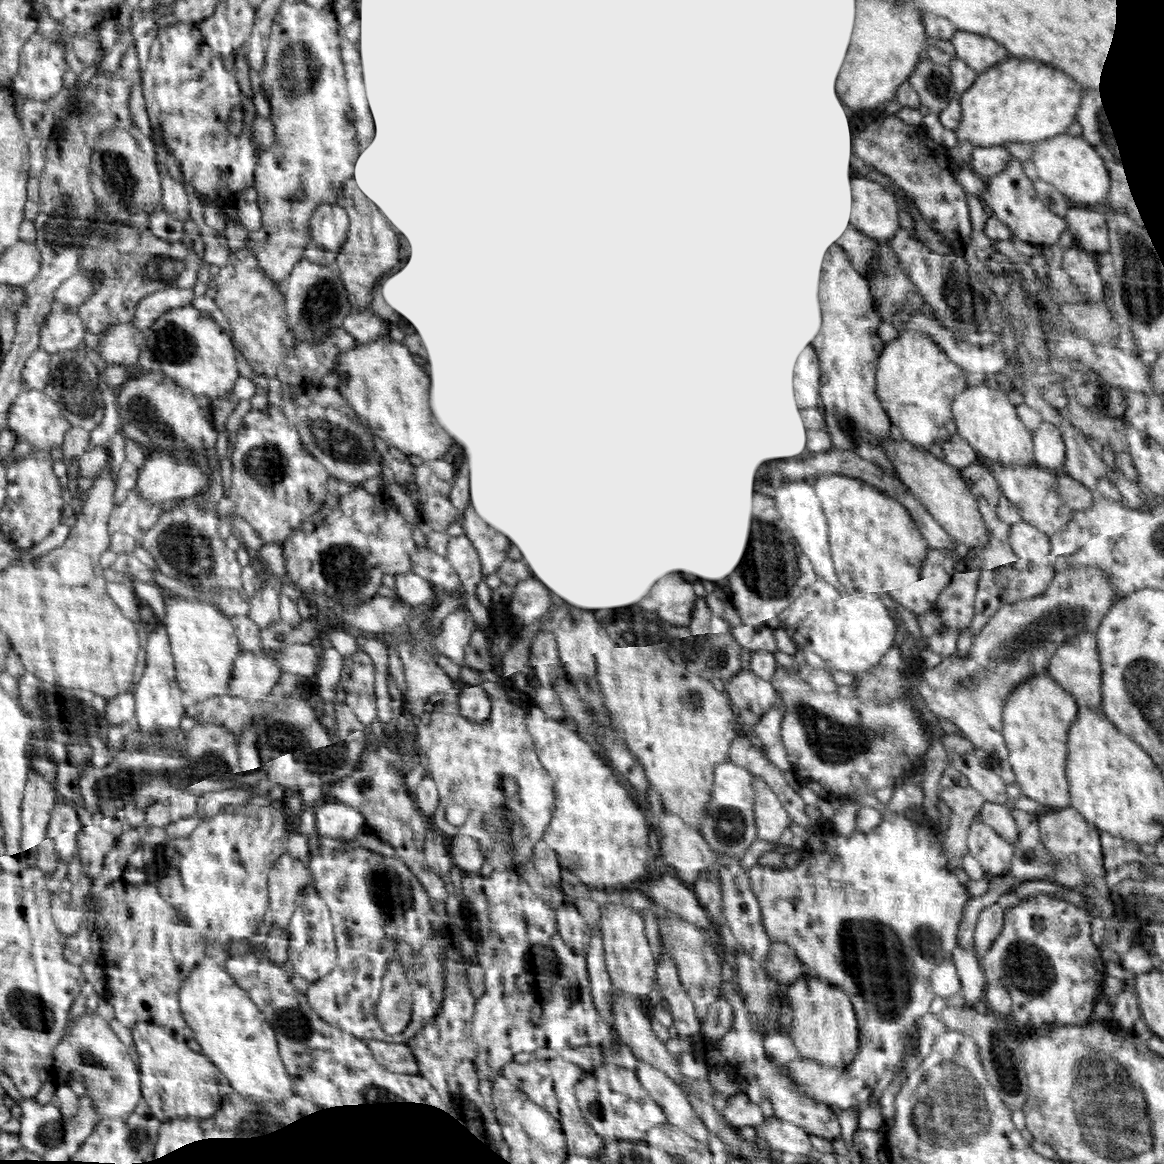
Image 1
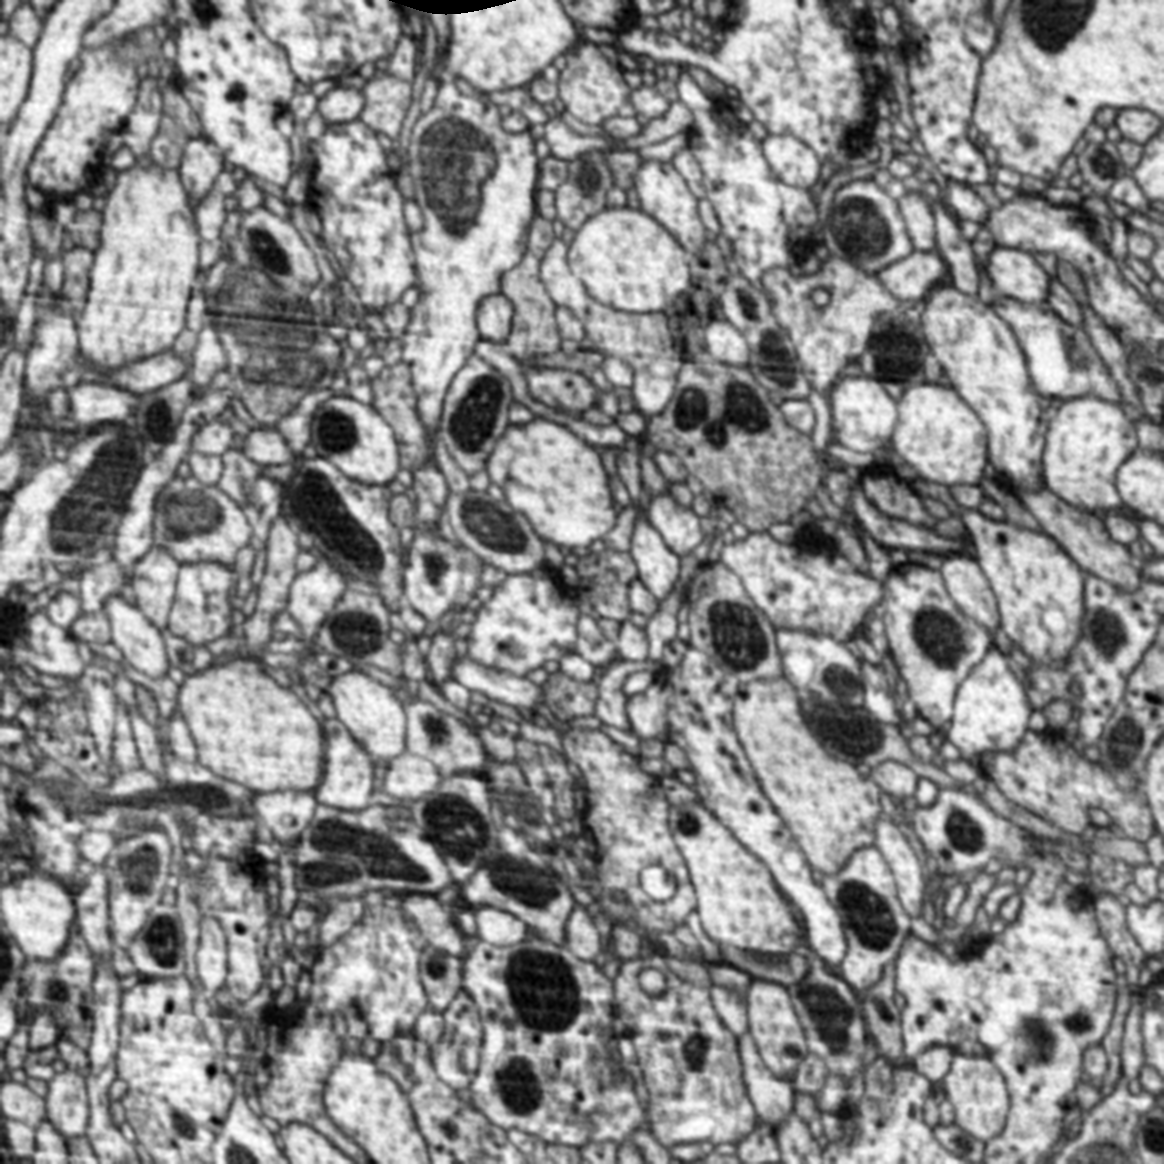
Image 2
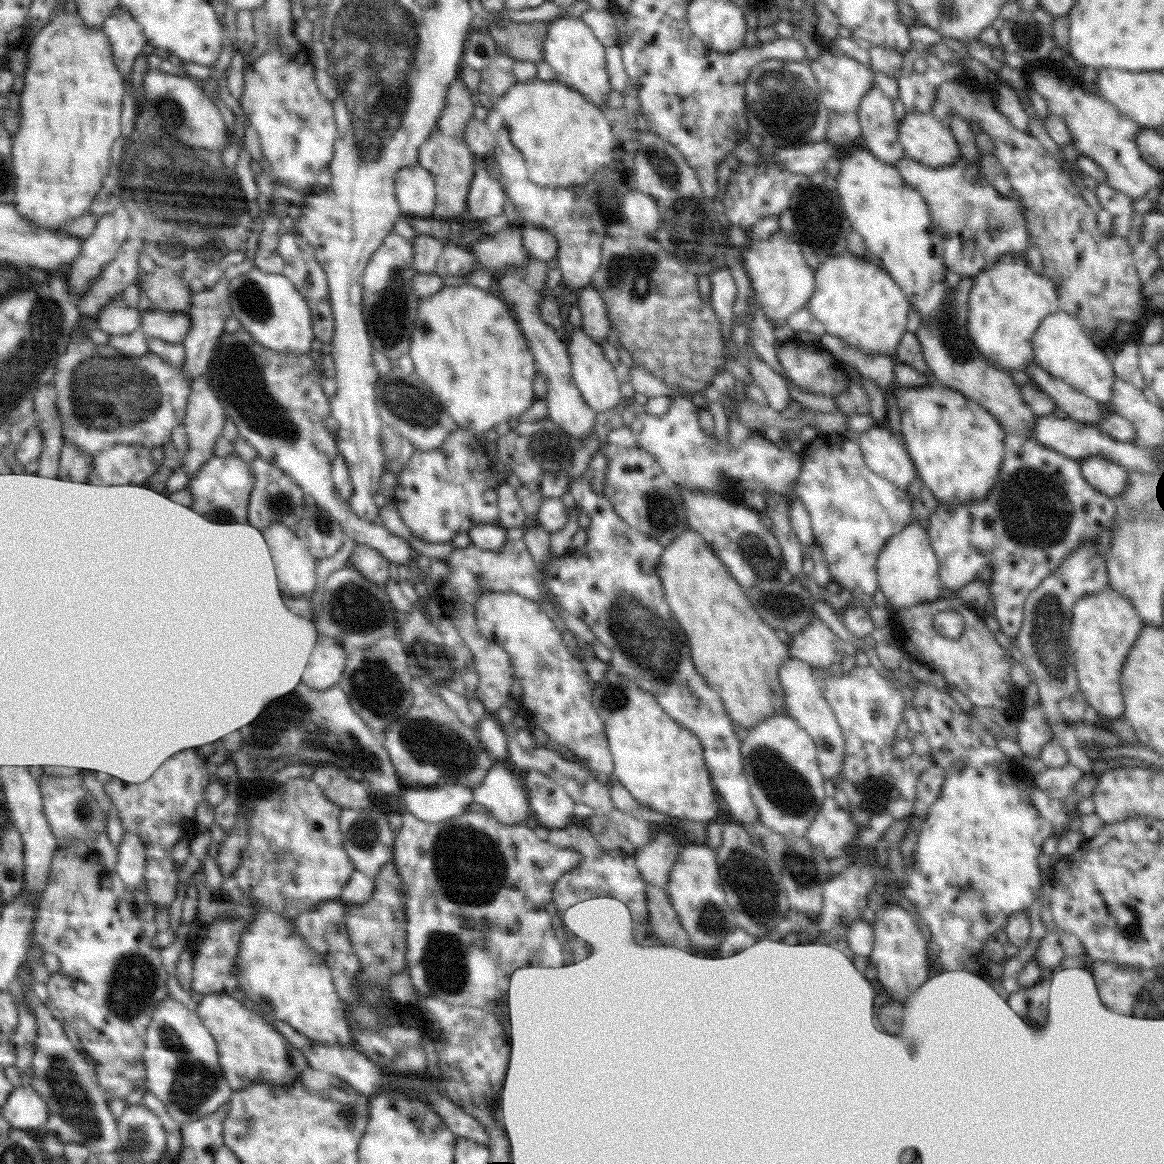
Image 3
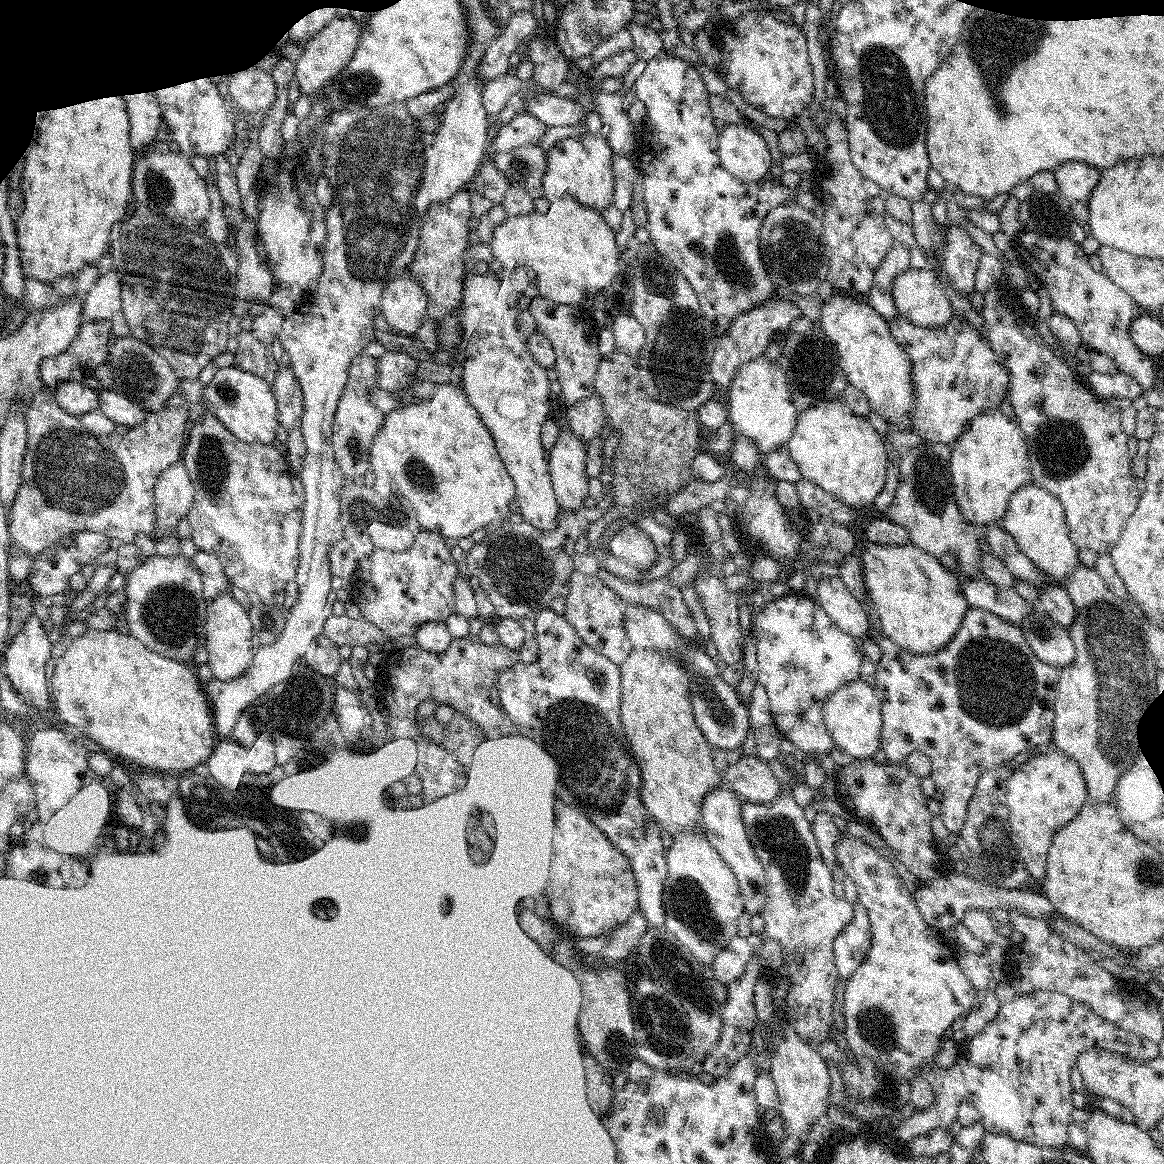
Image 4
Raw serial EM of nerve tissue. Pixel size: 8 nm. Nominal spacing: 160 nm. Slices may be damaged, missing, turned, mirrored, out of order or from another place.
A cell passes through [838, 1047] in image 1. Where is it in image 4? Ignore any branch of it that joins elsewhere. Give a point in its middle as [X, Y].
[800, 1075]

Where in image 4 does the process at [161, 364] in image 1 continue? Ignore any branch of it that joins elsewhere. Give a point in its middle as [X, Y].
[244, 402]

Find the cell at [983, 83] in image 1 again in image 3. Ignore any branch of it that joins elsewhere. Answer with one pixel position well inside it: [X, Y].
[1125, 26]

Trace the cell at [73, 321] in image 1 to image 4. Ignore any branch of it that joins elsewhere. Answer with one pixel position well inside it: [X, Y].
[75, 398]

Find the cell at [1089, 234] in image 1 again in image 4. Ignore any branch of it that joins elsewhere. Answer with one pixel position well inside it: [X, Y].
[1148, 334]

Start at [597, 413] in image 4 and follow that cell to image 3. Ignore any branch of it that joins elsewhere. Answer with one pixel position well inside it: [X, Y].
[595, 321]

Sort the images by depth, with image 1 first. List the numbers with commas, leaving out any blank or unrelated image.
1, 2, 3, 4

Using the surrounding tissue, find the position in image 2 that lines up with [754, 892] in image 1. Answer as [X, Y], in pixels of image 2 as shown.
[906, 982]

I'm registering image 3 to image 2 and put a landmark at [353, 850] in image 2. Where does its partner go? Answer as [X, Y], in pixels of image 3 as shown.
[277, 726]

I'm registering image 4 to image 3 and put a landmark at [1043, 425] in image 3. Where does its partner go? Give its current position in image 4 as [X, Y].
[1011, 603]

